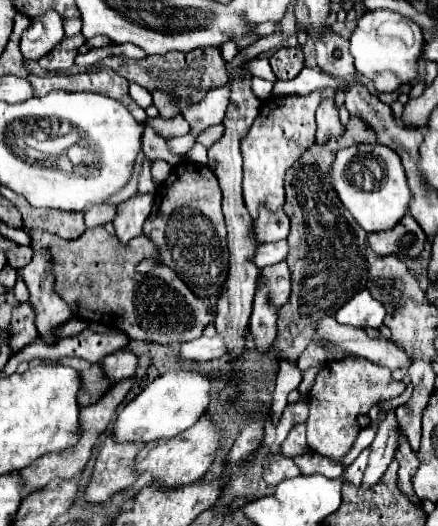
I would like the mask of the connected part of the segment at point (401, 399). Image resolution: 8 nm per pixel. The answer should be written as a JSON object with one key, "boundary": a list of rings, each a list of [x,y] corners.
{"boundary":[[[411,384],[407,385],[403,394],[393,399],[392,402],[388,402],[387,404],[386,402],[384,402],[382,409],[384,411],[388,411],[390,409],[395,409],[402,404],[405,404],[412,396],[412,393],[413,393],[413,386]]]}

